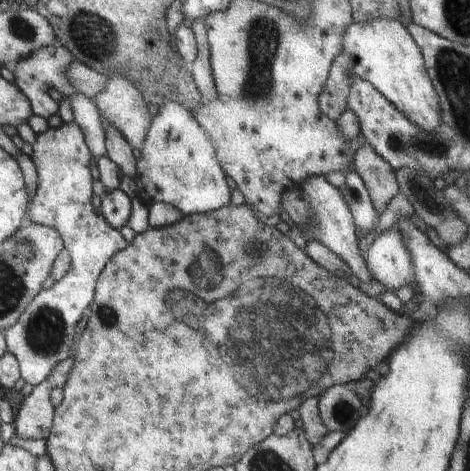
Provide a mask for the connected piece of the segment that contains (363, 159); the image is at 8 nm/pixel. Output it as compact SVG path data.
M366 140L354 154L353 163L355 172L363 178L367 186L375 210L374 226L377 227L386 206L399 192L395 170L379 154L376 154Z

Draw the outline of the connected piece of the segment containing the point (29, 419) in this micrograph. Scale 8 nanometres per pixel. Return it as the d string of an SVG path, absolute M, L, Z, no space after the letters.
M76 356L63 360L56 365L51 377L26 397L14 424L18 437L43 438L48 441L53 435L57 406L52 400L52 393L56 387L64 388L68 384L76 363Z

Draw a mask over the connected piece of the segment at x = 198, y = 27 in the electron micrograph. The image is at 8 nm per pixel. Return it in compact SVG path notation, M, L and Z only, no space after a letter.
M196 19L190 22L199 40L200 54L193 65L192 72L199 84L204 102L212 102L217 98L217 92L211 73L211 60L209 56L209 40L205 31L203 20Z

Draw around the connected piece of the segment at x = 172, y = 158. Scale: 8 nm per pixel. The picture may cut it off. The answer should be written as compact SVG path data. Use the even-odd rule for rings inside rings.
M168 101L153 118L145 147L139 159L137 196L149 207L167 202L177 206L184 214L202 214L227 207L232 200L226 176L216 160L212 140L200 126L184 103Z

